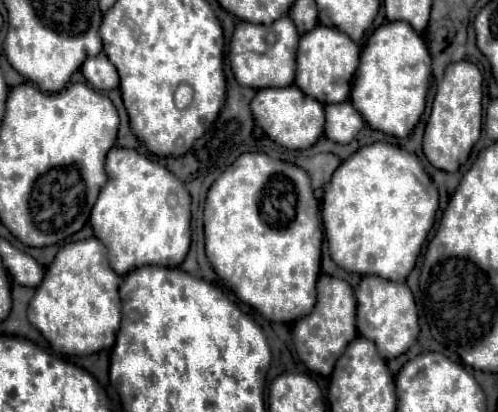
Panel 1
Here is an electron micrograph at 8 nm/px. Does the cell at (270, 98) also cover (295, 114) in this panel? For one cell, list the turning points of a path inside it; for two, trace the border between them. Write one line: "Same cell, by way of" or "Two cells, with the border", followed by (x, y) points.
Same cell, by way of (271, 107)

